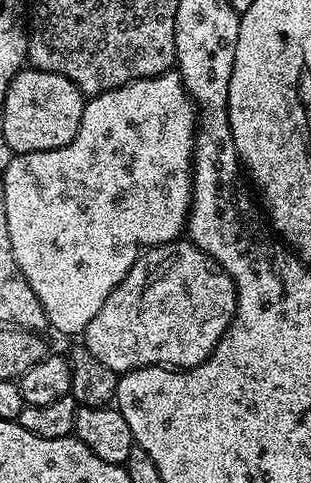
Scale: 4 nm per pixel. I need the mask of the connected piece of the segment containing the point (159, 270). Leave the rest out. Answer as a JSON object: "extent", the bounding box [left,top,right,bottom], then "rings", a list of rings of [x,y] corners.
{"extent":[83,238,236,374],"rings":[[[178,238],[138,255],[99,314],[87,322],[83,343],[103,366],[118,374],[158,366],[184,370],[199,366],[213,353],[236,314],[233,279],[190,240]]]}

